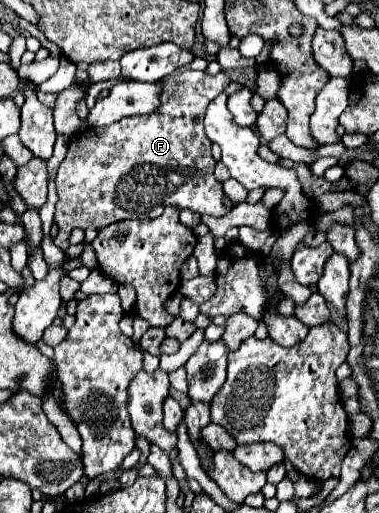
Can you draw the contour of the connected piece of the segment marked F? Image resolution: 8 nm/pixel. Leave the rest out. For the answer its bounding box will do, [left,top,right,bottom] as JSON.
[54,70,230,252]

